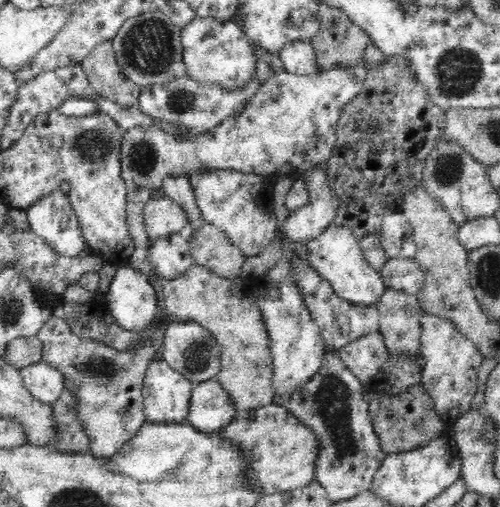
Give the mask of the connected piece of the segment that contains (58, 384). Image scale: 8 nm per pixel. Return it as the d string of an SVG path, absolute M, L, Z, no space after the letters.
M43 360L19 369L28 392L44 404L51 405L65 389L62 373Z

